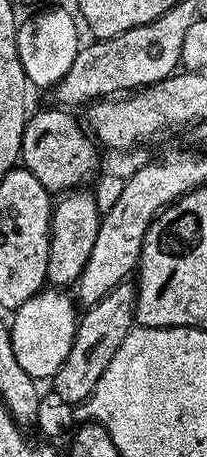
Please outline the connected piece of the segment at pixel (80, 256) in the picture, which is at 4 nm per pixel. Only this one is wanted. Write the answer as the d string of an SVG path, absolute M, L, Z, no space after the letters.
M70 190L53 201L50 213L50 245L46 278L55 289L66 290L77 284L84 266L88 263L88 254L92 254L99 219L100 213L93 191Z

